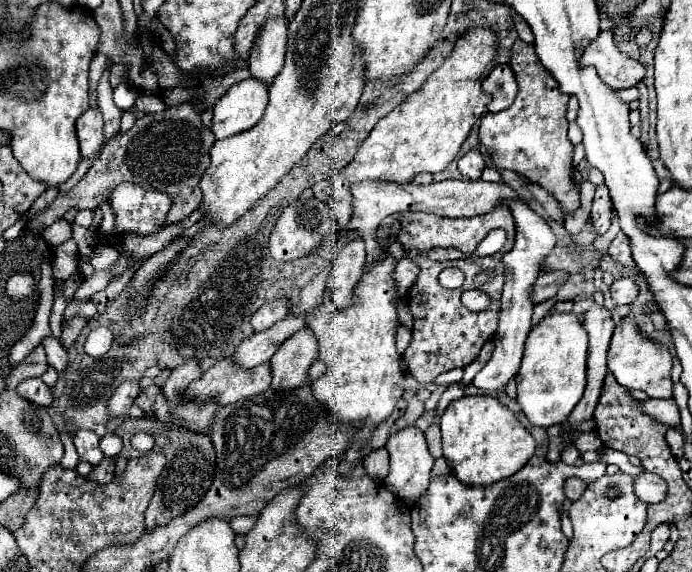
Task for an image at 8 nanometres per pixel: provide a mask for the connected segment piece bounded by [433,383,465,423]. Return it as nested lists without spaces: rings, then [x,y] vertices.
[[[453,383],[453,385],[449,385],[447,387],[447,391],[441,395],[441,399],[439,399],[439,405],[437,405],[437,409],[435,409],[435,417],[433,417],[433,423],[439,423],[439,419],[441,419],[441,415],[443,415],[443,411],[445,411],[445,407],[453,401],[453,399],[459,399],[461,395],[463,395],[463,385],[461,383]]]

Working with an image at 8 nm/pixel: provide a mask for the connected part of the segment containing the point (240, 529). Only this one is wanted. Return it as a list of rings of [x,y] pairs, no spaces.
[[[237,516],[230,520],[230,526],[237,534],[246,534],[256,521],[257,516]]]

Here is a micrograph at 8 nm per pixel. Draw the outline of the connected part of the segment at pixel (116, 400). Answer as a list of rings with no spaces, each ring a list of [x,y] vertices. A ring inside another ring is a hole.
[[[125,381],[119,385],[119,389],[109,399],[109,415],[123,417],[133,407],[135,399],[139,395],[139,383],[137,381]]]

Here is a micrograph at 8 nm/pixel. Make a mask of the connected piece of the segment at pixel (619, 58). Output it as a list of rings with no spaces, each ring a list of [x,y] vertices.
[[[601,31],[597,35],[597,39],[591,41],[589,47],[583,47],[579,61],[581,61],[581,67],[593,65],[597,69],[601,81],[613,89],[633,87],[645,75],[643,65],[639,65],[635,59],[623,55],[615,47],[611,31]]]

